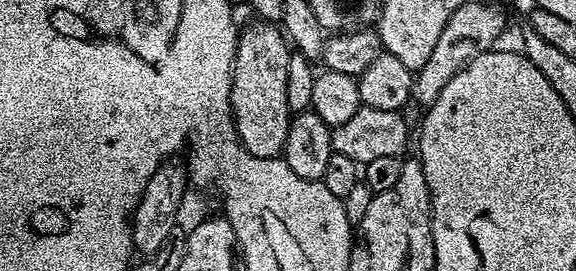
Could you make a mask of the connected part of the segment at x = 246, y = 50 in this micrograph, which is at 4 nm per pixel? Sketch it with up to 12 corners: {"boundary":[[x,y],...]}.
{"boundary":[[277,23],[238,34],[230,110],[246,153],[282,156],[292,48]]}

